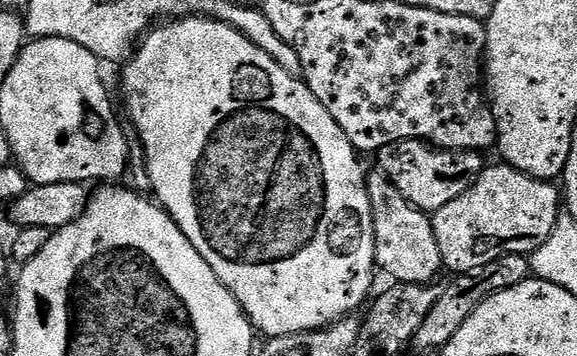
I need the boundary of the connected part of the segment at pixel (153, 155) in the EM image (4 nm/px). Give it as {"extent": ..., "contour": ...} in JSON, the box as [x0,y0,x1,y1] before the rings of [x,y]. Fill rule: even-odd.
{"extent":[124,17,377,339],"contour":[[[183,17],[158,24],[145,34],[124,69],[125,105],[133,120],[130,121],[132,128],[137,130],[146,151],[146,166],[153,184],[152,194],[155,197],[157,195],[156,200],[161,208],[172,217],[183,235],[187,235],[195,251],[203,255],[213,276],[223,283],[223,287],[227,287],[227,291],[231,291],[254,330],[261,332],[262,329],[269,339],[296,333],[316,333],[356,314],[353,312],[365,300],[370,300],[374,292],[373,273],[377,269],[377,240],[367,173],[361,170],[362,158],[358,150],[354,149],[339,123],[331,119],[327,107],[315,99],[304,80],[283,71],[283,67],[279,67],[279,63],[275,63],[267,51],[251,43],[251,39],[244,37],[235,27],[210,17]]]}

